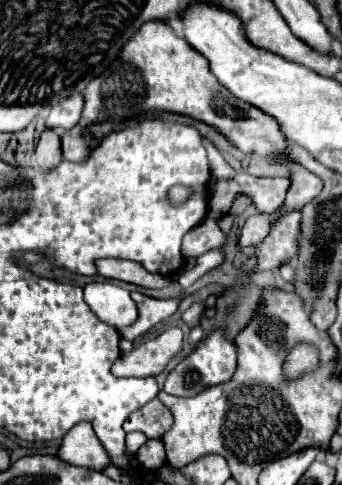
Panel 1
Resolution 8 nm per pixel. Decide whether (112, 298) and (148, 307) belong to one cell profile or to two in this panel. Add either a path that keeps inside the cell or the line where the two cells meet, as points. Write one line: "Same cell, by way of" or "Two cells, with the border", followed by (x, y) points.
Two cells, with the border (119, 329), (130, 326), (139, 316), (131, 293)

